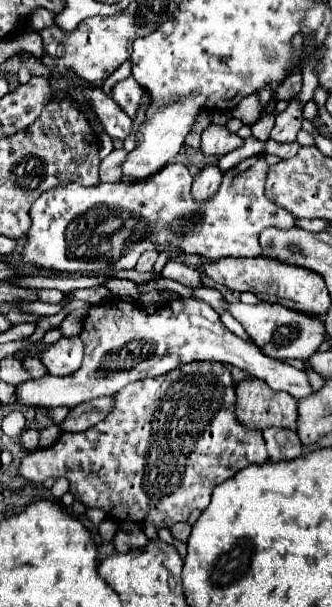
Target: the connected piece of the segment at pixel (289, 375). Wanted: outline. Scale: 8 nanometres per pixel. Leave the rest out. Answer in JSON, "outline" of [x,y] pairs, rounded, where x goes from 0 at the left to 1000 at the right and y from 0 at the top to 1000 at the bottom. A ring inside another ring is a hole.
{"outline":[[[331,491],[331,498],[289,501],[265,511],[241,560],[253,563],[253,596],[211,619],[151,619],[78,626],[48,636],[48,666],[169,672],[223,672],[247,662],[343,652],[380,633],[428,626],[440,619],[482,619],[524,610],[536,600],[578,593],[651,593],[705,600],[741,610],[753,619],[795,626],[825,643],[855,643],[886,656],[928,656],[946,649],[916,610],[898,610],[861,596],[795,586],[777,570],[705,554],[663,527],[663,521],[602,491],[548,491],[488,501],[470,514],[446,517],[434,504]]]}

